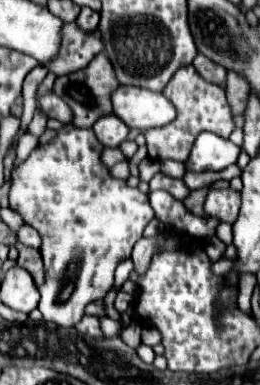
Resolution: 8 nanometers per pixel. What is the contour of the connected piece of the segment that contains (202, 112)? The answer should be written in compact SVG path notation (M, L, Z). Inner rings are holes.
M182 66L176 70L176 74L170 78L170 82L164 88L166 98L170 98L170 102L174 102L174 108L178 110L176 120L162 126L162 128L150 128L144 132L146 136L146 146L148 146L148 158L154 162L164 162L164 160L178 160L178 162L186 162L194 140L200 132L214 132L222 138L228 138L230 132L234 130L234 122L232 122L232 112L228 108L226 102L226 94L220 86L214 86L206 80L202 80L194 66Z

